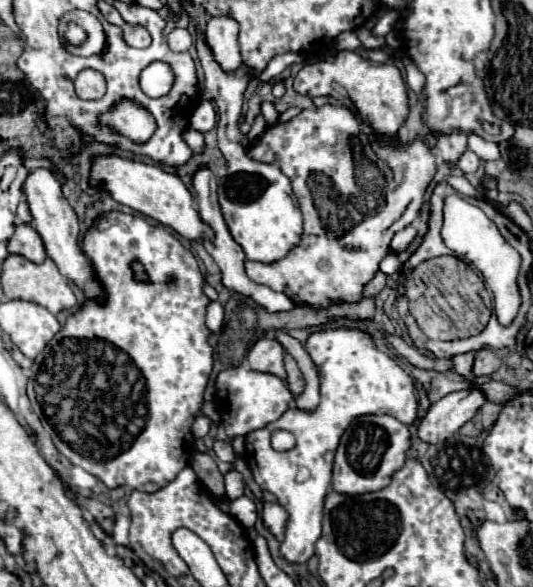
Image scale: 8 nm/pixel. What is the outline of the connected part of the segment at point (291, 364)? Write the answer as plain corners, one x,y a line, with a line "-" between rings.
289,353
285,355
285,369
287,369
287,385
297,395
297,391
301,391
301,371
297,371
297,363

